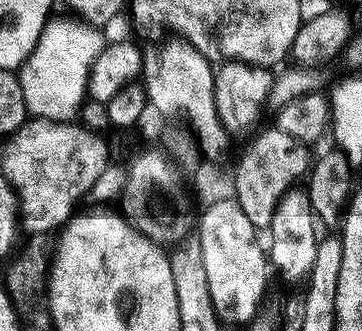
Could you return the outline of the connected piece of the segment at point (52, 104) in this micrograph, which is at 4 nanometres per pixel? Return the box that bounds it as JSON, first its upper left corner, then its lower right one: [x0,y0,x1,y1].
[19,17,107,121]

